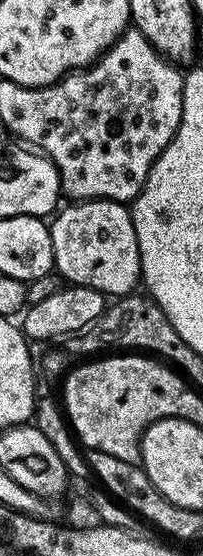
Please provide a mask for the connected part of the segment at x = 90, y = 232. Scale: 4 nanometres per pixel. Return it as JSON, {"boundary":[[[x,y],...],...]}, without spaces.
{"boundary":[[[112,200],[71,202],[51,220],[54,266],[69,284],[84,285],[108,297],[133,294],[141,282],[139,241],[129,208]]]}

